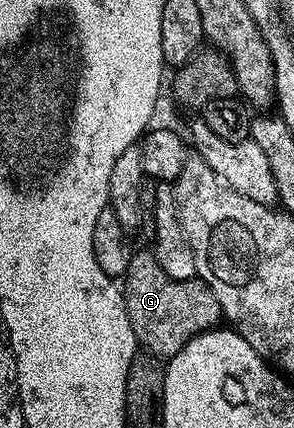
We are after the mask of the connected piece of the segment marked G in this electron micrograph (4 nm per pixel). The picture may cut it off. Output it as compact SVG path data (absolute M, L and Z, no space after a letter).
M148 249L134 251L130 255L127 272L121 278L121 287L124 303L127 306L128 320L131 321L131 328L136 334L138 345L153 354L154 357L163 360L168 360L176 355L179 348L183 348L183 344L187 344L187 340L191 340L195 335L214 329L223 318L219 300L215 300L207 283L198 277L191 280L171 280L159 268L157 258Z

